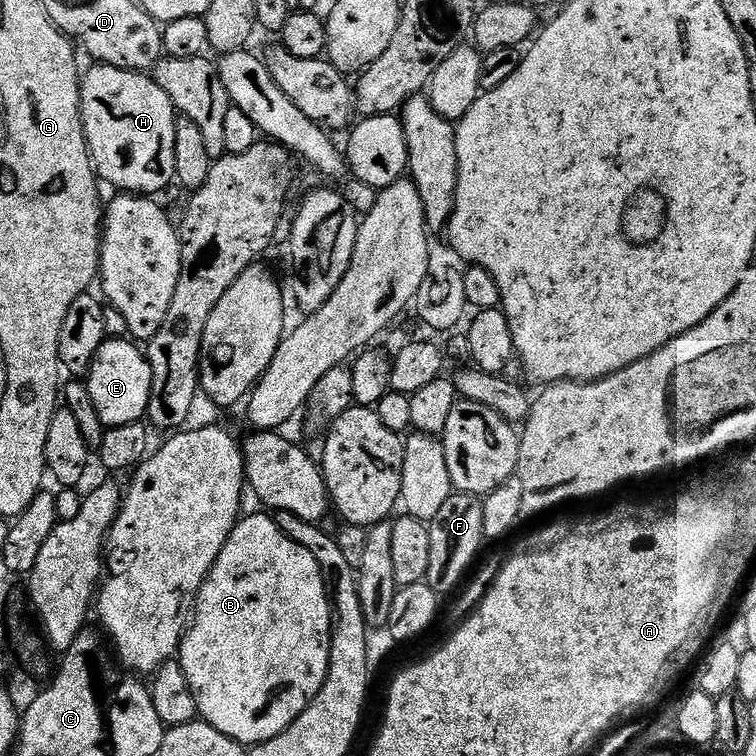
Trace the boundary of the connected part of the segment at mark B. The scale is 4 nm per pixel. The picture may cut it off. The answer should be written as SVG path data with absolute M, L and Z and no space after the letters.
M271 515L248 516L237 523L230 534L226 546L222 546L222 554L214 562L206 582L196 599L196 610L192 614L192 623L184 634L184 641L180 643L178 659L182 670L186 674L186 682L190 682L190 690L196 699L196 710L199 719L205 724L214 726L214 730L222 730L226 738L234 738L234 742L245 746L255 746L282 734L306 710L306 706L322 690L326 682L326 674L330 666L330 646L332 645L332 626L334 623L334 608L330 603L330 588L324 582L324 575L310 550L306 546L298 546L294 538L283 532Z

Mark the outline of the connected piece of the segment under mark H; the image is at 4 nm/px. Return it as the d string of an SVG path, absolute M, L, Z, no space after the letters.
M96 64L83 73L80 82L80 117L84 123L84 137L93 169L101 181L113 184L124 194L155 197L169 183L175 181L174 134L178 113L170 102L166 90L158 86L151 75L140 70L115 68L109 64Z

